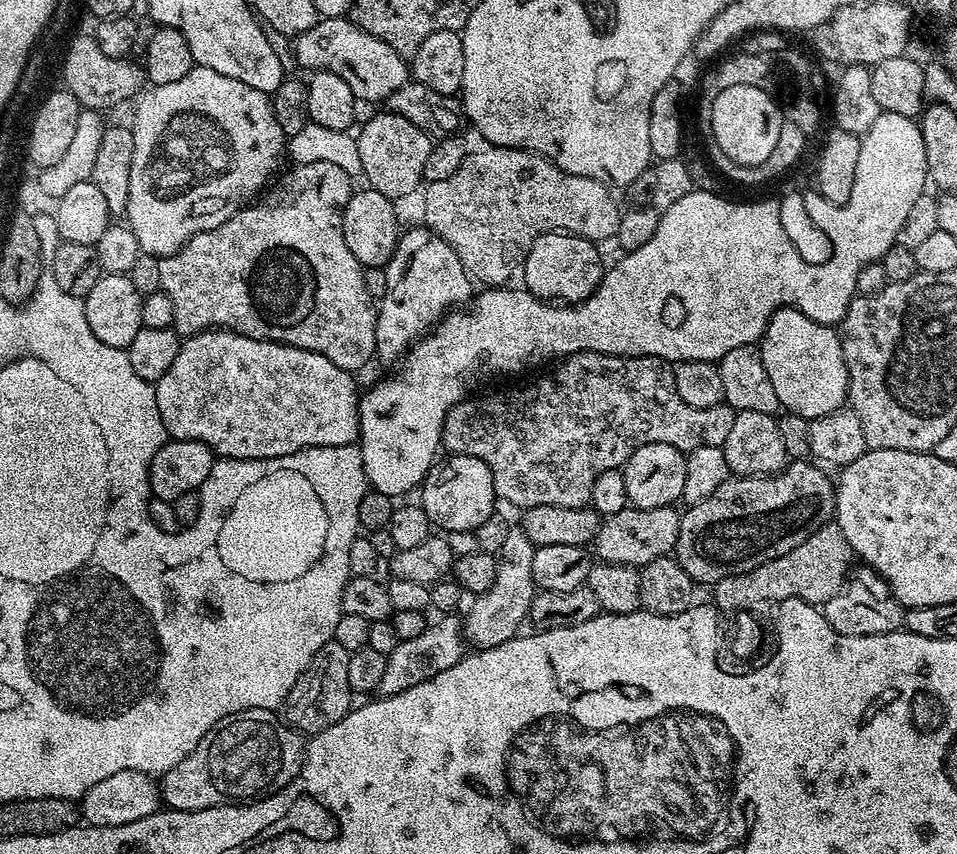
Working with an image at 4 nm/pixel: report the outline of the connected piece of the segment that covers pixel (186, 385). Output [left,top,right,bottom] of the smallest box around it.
[154,330,360,462]

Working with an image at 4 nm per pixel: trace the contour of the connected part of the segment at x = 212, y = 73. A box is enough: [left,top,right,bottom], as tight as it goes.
[126,66,286,258]

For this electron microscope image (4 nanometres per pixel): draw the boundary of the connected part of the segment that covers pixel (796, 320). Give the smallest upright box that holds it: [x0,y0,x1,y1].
[758,308,848,422]

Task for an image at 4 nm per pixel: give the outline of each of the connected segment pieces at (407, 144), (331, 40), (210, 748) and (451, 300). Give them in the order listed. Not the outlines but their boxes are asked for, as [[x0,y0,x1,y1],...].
[[354,110,434,202],[291,16,410,102],[163,708,305,812],[375,226,474,365]]

